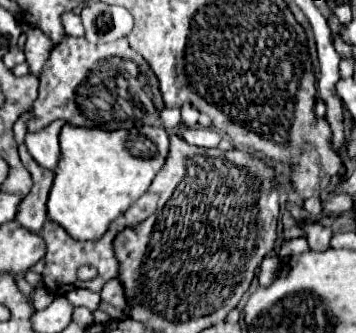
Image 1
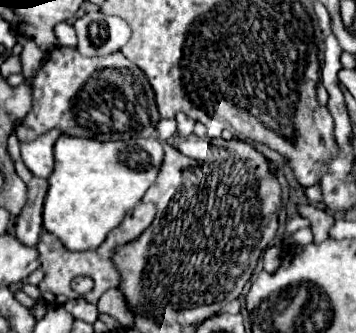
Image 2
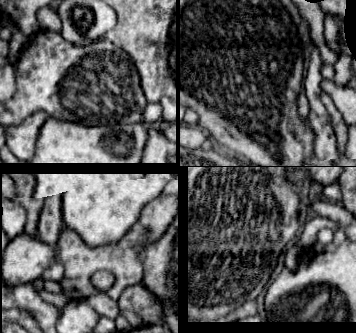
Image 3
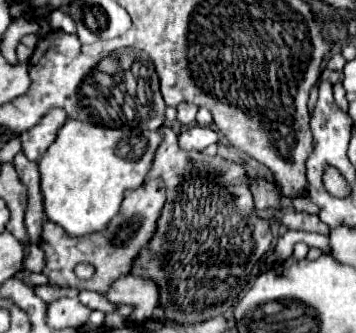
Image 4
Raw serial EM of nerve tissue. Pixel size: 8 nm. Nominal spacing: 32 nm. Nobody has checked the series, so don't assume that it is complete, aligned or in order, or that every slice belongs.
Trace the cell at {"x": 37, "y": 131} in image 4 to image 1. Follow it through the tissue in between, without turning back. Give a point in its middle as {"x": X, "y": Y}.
{"x": 44, "y": 147}

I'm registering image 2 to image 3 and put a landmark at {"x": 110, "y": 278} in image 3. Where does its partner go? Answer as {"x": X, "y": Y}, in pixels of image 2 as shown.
{"x": 90, "y": 282}

